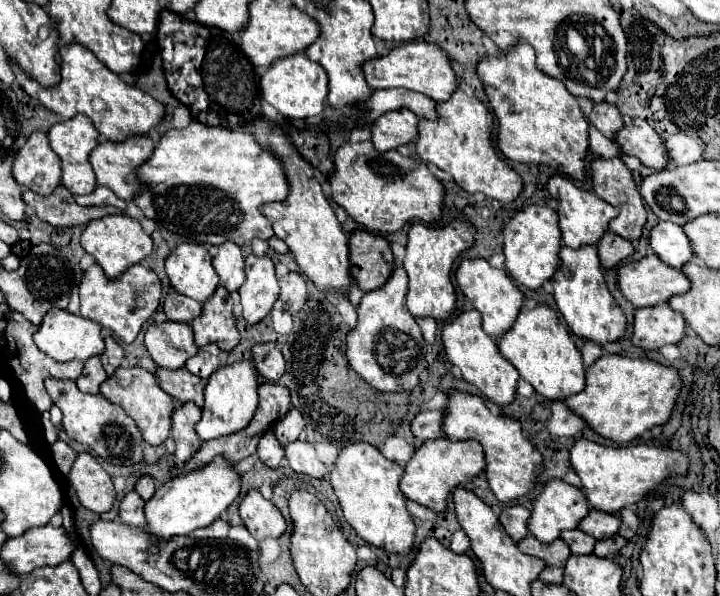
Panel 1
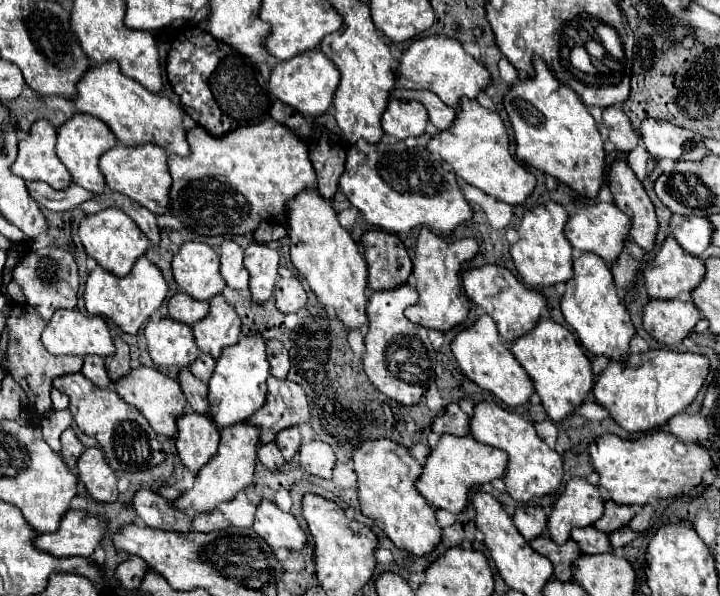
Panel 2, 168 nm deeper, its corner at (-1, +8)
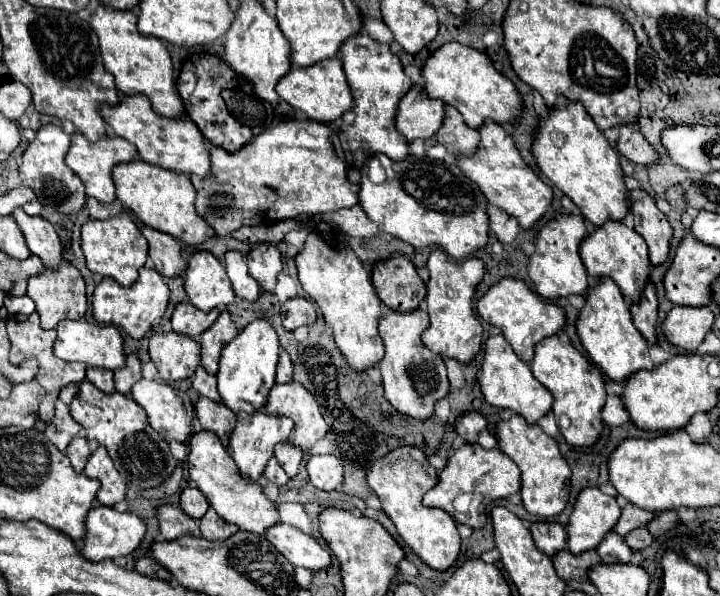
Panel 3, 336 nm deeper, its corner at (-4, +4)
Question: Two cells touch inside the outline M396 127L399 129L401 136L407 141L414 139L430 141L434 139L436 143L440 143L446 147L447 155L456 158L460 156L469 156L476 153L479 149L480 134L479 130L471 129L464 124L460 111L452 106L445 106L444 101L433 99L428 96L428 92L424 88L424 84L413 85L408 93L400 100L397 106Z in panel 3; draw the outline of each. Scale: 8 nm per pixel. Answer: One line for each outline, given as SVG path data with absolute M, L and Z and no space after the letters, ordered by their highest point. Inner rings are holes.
M424 84L413 85L397 106L396 127L407 141L430 141L445 119L445 103L428 96Z
M445 106L445 119L434 136L434 141L446 147L447 155L456 158L476 153L480 143L479 130L464 124L460 111Z

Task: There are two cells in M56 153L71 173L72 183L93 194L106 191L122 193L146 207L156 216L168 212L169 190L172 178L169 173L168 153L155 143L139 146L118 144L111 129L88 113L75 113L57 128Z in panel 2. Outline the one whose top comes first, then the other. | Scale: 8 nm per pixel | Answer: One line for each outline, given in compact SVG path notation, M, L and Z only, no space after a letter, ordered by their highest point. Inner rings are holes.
M75 113L68 121L57 128L56 153L71 173L72 183L93 194L107 191L103 173L99 169L99 159L105 151L118 144L111 129L99 119L88 113Z
M145 143L139 146L116 144L101 155L99 169L103 173L107 191L122 193L157 216L168 212L172 178L167 159L167 150L155 143Z

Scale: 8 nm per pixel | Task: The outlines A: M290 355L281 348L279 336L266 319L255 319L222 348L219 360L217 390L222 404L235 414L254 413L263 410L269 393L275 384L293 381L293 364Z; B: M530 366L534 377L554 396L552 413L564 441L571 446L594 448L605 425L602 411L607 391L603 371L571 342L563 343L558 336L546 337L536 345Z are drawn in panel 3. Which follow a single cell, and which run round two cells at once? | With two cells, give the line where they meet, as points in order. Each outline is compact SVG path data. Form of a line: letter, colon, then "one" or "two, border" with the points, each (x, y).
A: two, border (282, 349), (279, 352), (275, 369), (275, 383)
B: one

